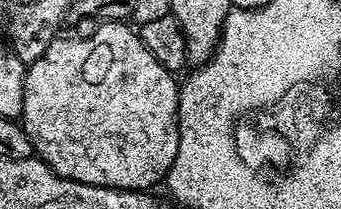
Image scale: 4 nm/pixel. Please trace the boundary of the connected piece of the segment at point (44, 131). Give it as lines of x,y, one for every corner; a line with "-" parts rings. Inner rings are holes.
109,20
98,25
92,36
83,36
80,40
62,40
56,38
51,45
32,64
26,65
24,74
24,106
21,115
23,129
31,139
33,152
44,164
48,164
56,174
70,180
76,180
89,186
116,188
126,192
145,192
154,189
154,184
162,185
167,178
167,171
173,166
173,158
177,158
177,142
179,141
179,90
176,77
141,42
138,31
130,23

